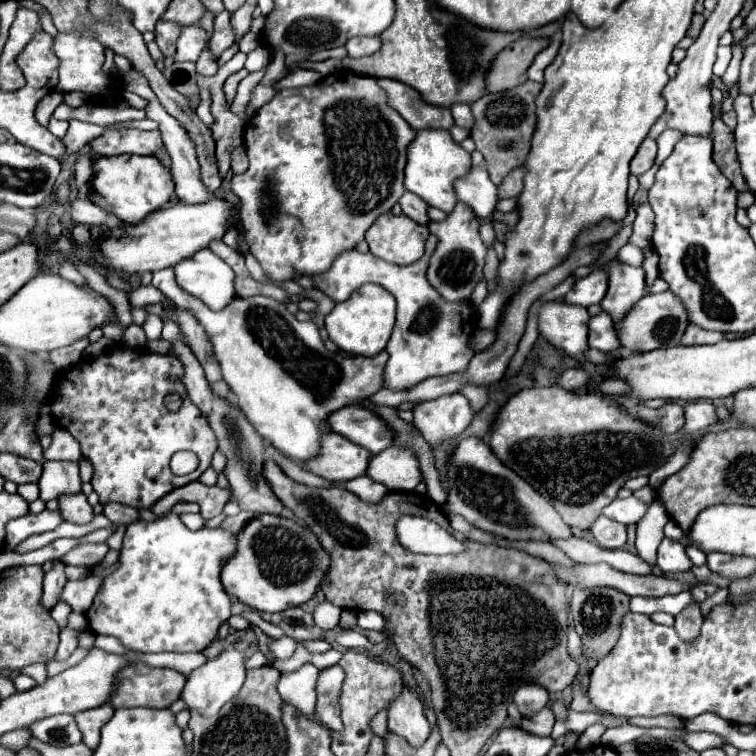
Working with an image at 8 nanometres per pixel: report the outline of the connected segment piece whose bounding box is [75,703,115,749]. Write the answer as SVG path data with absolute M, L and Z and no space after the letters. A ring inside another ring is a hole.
M103 703L95 709L87 709L75 715L75 721L83 733L83 743L91 749L95 749L99 745L99 731L101 727L111 719L111 715L115 713L115 709L109 703Z

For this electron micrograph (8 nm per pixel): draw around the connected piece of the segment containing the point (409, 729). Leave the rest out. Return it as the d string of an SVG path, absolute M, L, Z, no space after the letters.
M403 685L401 693L389 703L387 709L389 731L401 735L411 745L419 747L431 733L423 709L425 707L419 695L409 685Z

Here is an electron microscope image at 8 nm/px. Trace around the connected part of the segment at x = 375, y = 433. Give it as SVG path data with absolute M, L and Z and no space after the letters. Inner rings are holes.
M347 405L329 415L329 425L333 433L343 435L355 445L365 447L371 455L393 445L393 433L381 421L381 417L373 415L369 409L361 409L361 405Z

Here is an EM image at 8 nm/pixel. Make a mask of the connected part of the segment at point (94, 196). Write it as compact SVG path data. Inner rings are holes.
M115 155L99 157L93 161L93 185L89 187L89 199L113 213L123 223L139 223L151 211L171 207L179 199L175 197L175 185L171 181L171 171L161 165L157 157L143 155Z

